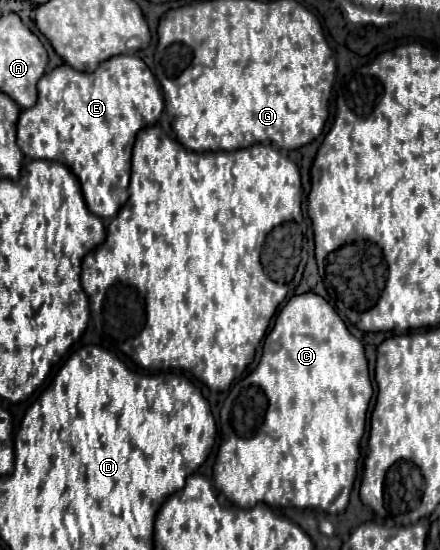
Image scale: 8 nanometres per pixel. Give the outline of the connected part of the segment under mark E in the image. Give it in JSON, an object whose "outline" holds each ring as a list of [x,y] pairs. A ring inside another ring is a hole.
{"outline":[[[116,55],[100,63],[94,73],[80,73],[70,65],[62,65],[40,79],[36,105],[20,113],[18,147],[30,159],[50,159],[66,165],[78,177],[88,209],[102,219],[114,219],[130,197],[128,181],[134,139],[142,127],[156,125],[162,111],[164,97],[160,87],[152,71],[136,55]]]}

